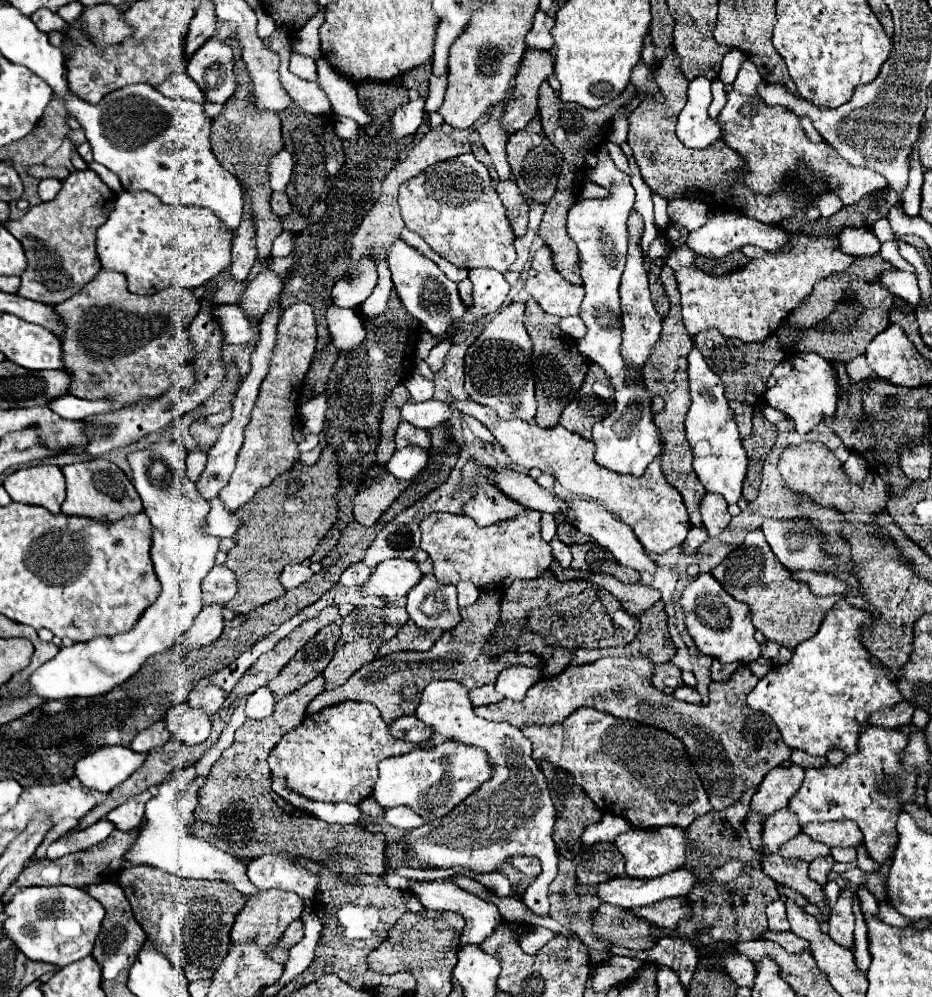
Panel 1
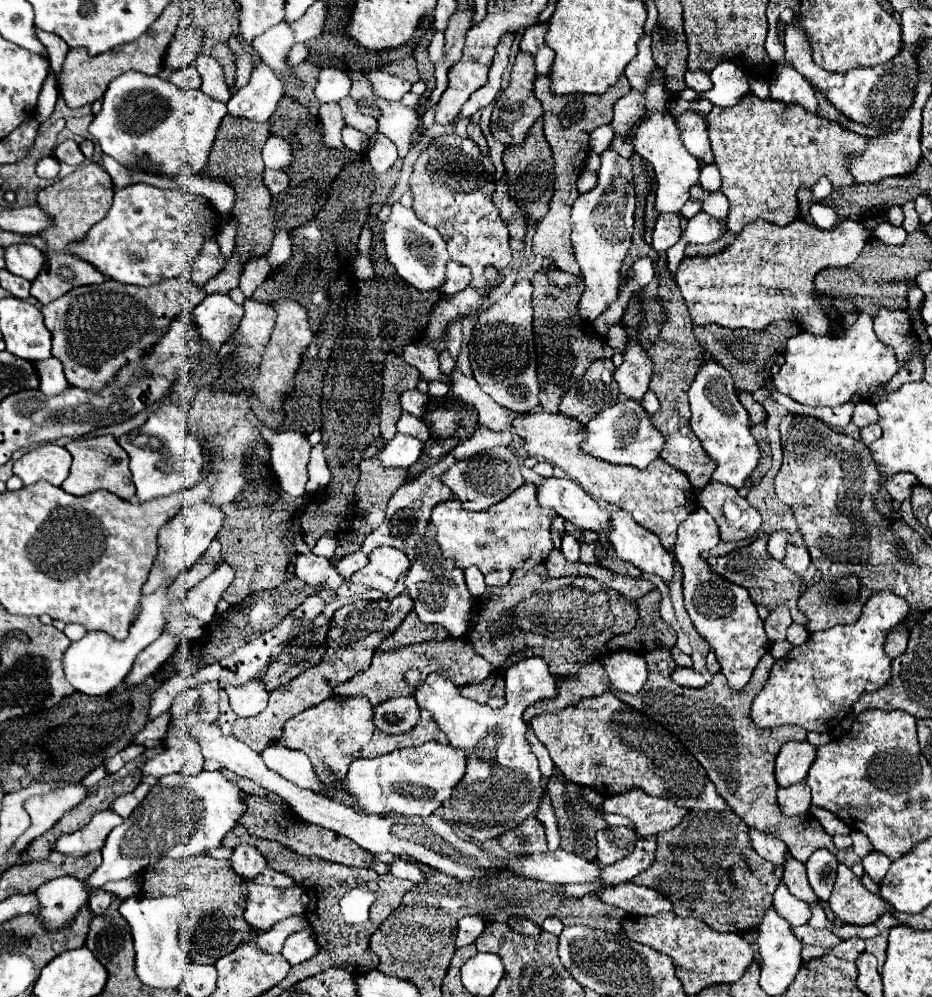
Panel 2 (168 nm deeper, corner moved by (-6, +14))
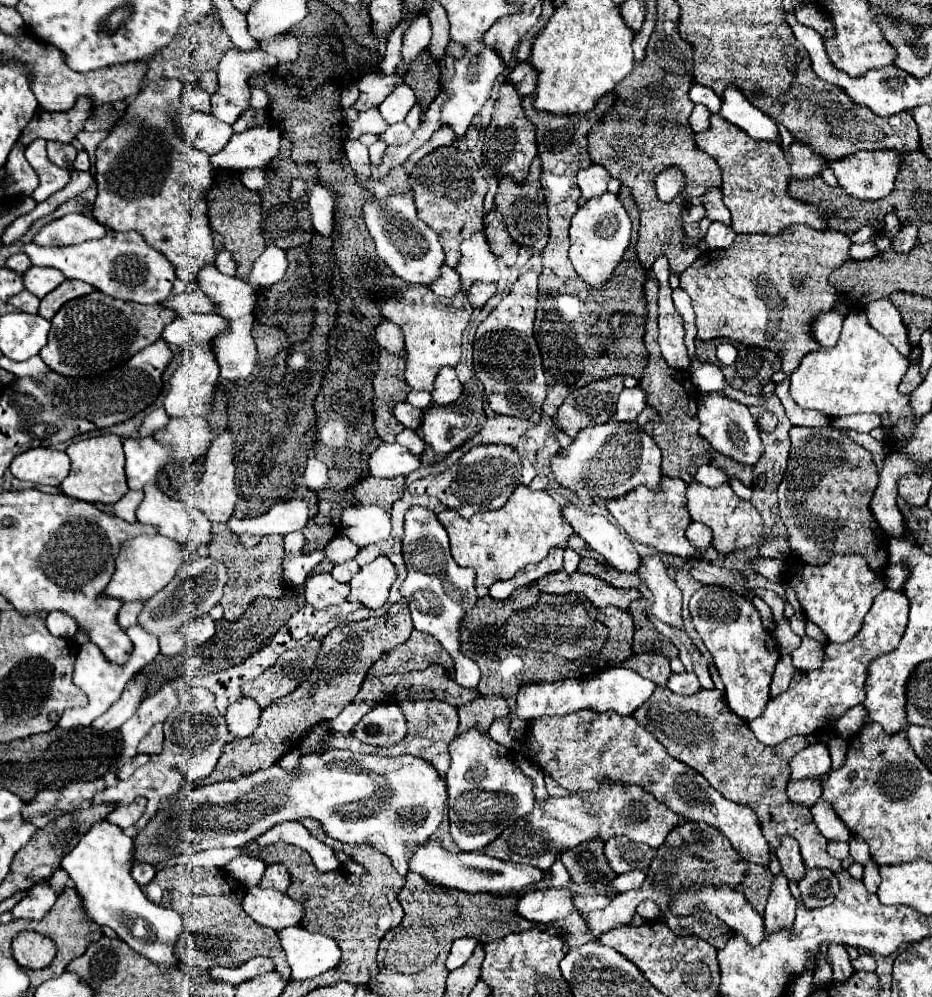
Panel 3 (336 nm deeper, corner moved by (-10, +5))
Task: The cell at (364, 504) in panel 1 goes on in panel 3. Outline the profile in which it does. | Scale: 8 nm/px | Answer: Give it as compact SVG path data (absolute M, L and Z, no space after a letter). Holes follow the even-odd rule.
M366 477L354 487L354 503L358 505L378 505L386 511L392 509L392 503L398 501L406 491L406 479L378 479Z

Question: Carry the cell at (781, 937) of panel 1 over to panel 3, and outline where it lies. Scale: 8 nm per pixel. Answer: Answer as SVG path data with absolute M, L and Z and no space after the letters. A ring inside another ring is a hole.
M830 945L828 961L834 971L834 981L846 981L854 973L854 969L850 967L850 957L842 945Z

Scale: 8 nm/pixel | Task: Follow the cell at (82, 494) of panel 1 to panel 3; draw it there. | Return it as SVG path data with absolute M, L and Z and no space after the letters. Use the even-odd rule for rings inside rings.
M100 435L92 439L84 439L78 443L72 443L66 449L72 469L70 475L62 481L60 489L78 501L86 503L104 503L104 505L114 505L120 501L128 491L128 481L126 481L126 469L124 469L124 451L122 451L122 439L118 435Z

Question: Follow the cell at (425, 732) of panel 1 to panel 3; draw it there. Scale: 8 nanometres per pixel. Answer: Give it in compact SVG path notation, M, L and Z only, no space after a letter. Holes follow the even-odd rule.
M376 705L356 723L354 735L370 745L392 747L406 737L406 717L398 705Z

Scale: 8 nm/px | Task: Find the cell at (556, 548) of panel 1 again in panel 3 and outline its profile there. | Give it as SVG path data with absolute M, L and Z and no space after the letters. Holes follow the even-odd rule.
M566 547L564 549L564 571L574 573L578 569L578 563L580 563L580 555L574 549Z

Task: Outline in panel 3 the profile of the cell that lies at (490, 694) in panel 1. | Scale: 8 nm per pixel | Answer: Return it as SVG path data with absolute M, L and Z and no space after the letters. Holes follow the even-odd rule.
M478 695L474 701L458 707L458 717L460 717L460 729L458 731L464 731L472 725L480 727L482 731L488 731L490 723L496 717L502 717L508 713L510 713L510 707L508 707L504 697Z

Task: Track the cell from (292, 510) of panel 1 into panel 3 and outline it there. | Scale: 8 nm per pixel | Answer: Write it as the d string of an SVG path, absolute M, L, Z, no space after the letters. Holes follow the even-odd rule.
M214 523L212 531L214 531L214 541L208 545L208 553L210 557L222 561L228 567L228 583L224 587L224 597L220 599L226 621L238 619L256 597L280 599L284 595L284 581L282 581L284 547L280 535L268 535L262 537L258 545L244 547L238 543L236 535L228 529L226 523Z

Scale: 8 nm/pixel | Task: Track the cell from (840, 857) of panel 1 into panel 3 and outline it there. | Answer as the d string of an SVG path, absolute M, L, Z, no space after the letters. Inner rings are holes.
M830 841L828 843L828 853L836 859L846 859L848 857L848 843L840 843L840 841Z

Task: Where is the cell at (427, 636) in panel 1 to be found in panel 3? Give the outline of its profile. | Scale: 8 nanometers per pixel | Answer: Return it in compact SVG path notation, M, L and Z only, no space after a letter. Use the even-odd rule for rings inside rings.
M416 631L408 637L406 643L394 647L386 657L380 657L372 667L370 667L370 677L380 677L380 675L392 675L392 673L408 673L408 671L420 671L426 669L428 665L442 665L444 669L452 669L454 661L442 649L442 643L428 633Z

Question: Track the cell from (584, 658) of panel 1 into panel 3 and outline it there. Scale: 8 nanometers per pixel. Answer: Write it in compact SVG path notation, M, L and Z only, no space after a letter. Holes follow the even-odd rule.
M638 599L630 605L628 609L634 617L634 627L636 627L636 633L634 633L634 653L662 653L664 657L672 659L672 657L678 657L678 649L676 645L662 637L656 627L648 621L646 617L646 599Z

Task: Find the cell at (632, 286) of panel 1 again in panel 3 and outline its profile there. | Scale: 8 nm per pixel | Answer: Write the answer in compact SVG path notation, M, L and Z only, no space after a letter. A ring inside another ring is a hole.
M636 385L632 389L624 387L618 397L616 419L618 421L634 421L644 407L646 407L646 391L640 389L640 385Z

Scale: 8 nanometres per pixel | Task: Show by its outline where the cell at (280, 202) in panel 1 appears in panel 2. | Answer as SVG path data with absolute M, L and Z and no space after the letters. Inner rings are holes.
M266 168L262 178L264 178L266 188L268 188L272 194L280 194L281 192L284 192L290 184L288 174L286 174L286 172L280 172L280 170L270 170L270 168Z

